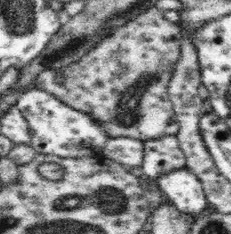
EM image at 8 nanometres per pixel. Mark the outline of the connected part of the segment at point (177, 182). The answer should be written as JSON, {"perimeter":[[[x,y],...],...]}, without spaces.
{"perimeter":[[[187,167],[163,173],[156,181],[169,201],[181,212],[197,215],[207,208],[207,198],[200,179]]]}

